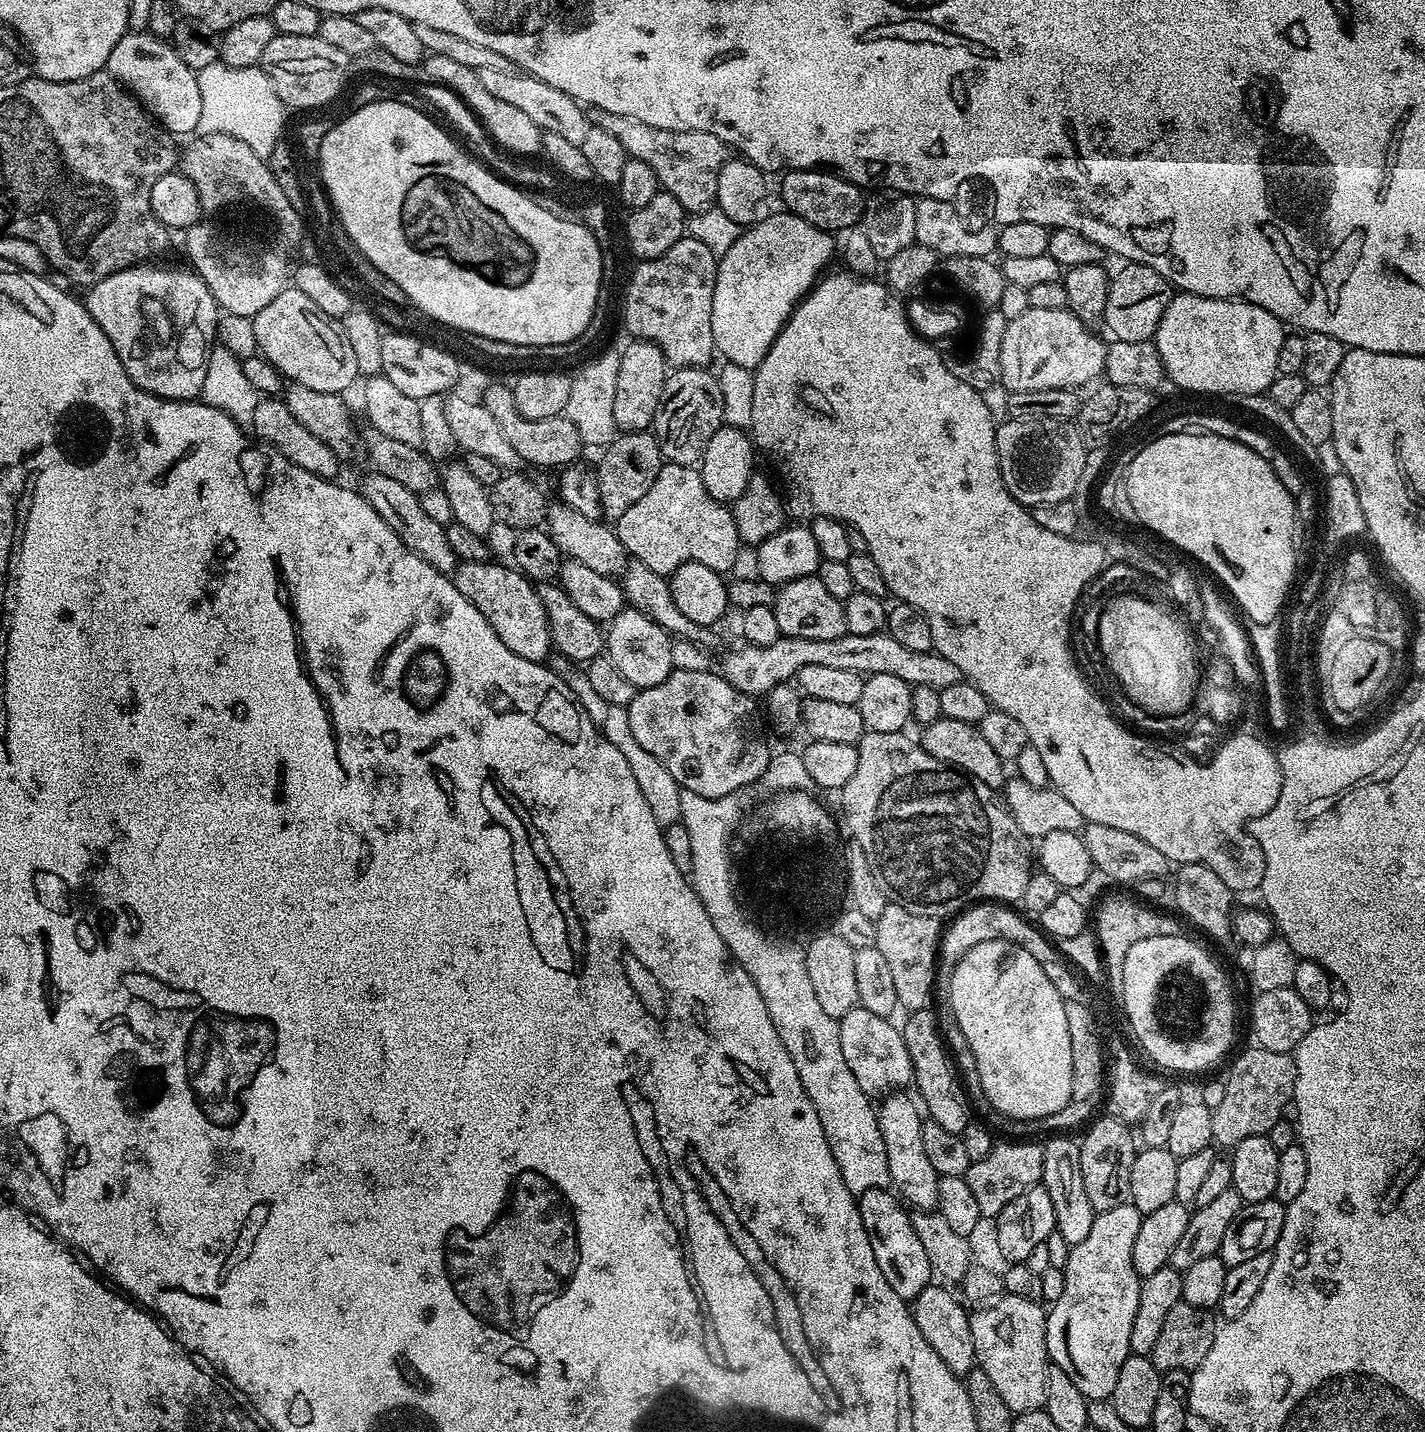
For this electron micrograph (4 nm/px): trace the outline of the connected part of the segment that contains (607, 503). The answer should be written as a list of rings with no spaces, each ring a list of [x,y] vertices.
[[[648,430],[643,432],[620,432],[616,439],[601,452],[604,453],[600,456],[600,465],[595,465],[594,468],[596,481],[598,482],[600,511],[605,521],[615,522],[622,518],[622,514],[626,514],[626,510],[630,510],[630,506],[634,502],[638,502],[638,498],[642,498],[642,494],[646,494],[646,490],[650,490],[654,478],[658,478],[658,470],[666,461],[660,453],[655,435]]]

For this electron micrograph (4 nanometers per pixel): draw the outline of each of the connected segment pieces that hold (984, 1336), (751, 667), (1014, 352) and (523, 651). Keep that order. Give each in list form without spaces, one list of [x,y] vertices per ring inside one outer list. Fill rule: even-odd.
[[[1001,1295],[995,1302],[985,1303],[971,1313],[970,1330],[974,1334],[974,1354],[978,1367],[990,1377],[990,1382],[998,1389],[1002,1402],[1013,1414],[1022,1412],[1039,1412],[1046,1402],[1046,1376],[1050,1367],[1046,1350],[1045,1309],[1035,1300]]]
[[[887,631],[878,634],[845,634],[838,638],[790,638],[789,636],[770,642],[770,646],[754,646],[745,643],[744,648],[728,652],[718,664],[719,675],[730,686],[760,698],[779,684],[787,684],[802,670],[802,666],[831,666],[833,670],[854,670],[867,678],[874,674],[895,674],[902,682],[913,686],[954,686],[962,679],[958,666],[950,658],[942,658],[936,651],[919,652],[901,646]]]
[[[1029,308],[1026,314],[1009,320],[1006,338],[1002,338],[999,383],[1009,393],[1030,390],[1080,390],[1083,384],[1099,381],[1104,376],[1108,344],[1096,337],[1073,312]]]
[[[488,560],[457,563],[456,571],[451,573],[450,579],[456,585],[458,594],[466,598],[490,622],[494,634],[506,642],[518,658],[526,658],[537,662],[547,661],[548,651],[553,651],[550,626],[547,624],[546,610],[539,598],[537,587],[523,572],[515,567],[507,568],[504,564],[492,564]]]

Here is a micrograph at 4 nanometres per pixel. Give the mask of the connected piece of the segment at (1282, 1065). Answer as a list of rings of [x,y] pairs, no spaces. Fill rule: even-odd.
[[[1251,1046],[1228,1068],[1228,1076],[1224,1080],[1222,1102],[1212,1109],[1212,1139],[1225,1150],[1237,1148],[1246,1138],[1267,1136],[1270,1126],[1278,1122],[1284,1115],[1286,1102],[1292,1099],[1292,1091],[1298,1082],[1298,1064],[1289,1053],[1266,1050],[1259,1046]]]

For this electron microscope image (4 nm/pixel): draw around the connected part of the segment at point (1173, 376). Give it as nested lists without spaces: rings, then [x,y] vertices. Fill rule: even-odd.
[[[1177,291],[1173,295],[1172,300],[1166,306],[1166,314],[1162,314],[1162,322],[1158,322],[1158,330],[1154,337],[1154,343],[1158,354],[1162,358],[1162,366],[1164,367],[1165,377],[1169,381],[1173,380],[1180,388],[1185,388],[1188,392],[1234,392],[1237,397],[1242,395],[1258,395],[1267,393],[1268,387],[1274,382],[1274,378],[1278,374],[1276,367],[1278,366],[1278,353],[1282,351],[1282,342],[1286,335],[1285,325],[1274,314],[1270,314],[1270,310],[1262,310],[1262,306],[1254,306],[1247,300],[1219,300],[1218,298],[1206,298],[1198,294],[1190,294],[1189,292]]]

